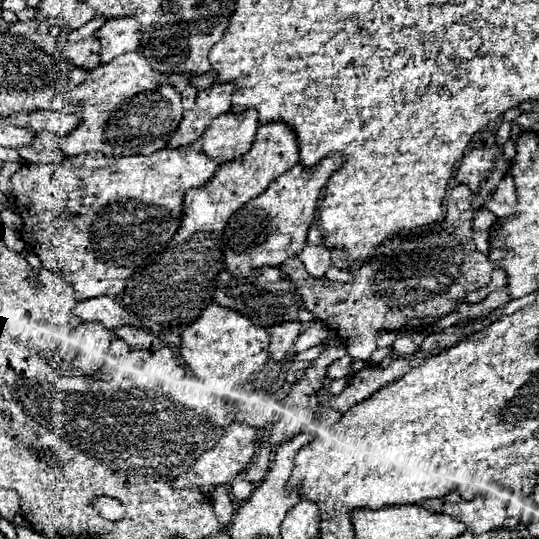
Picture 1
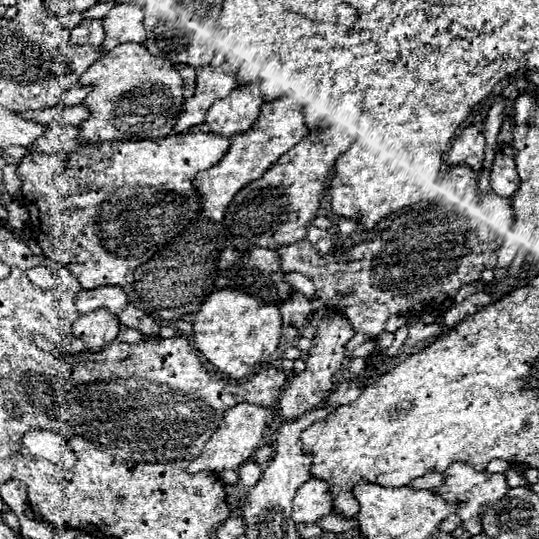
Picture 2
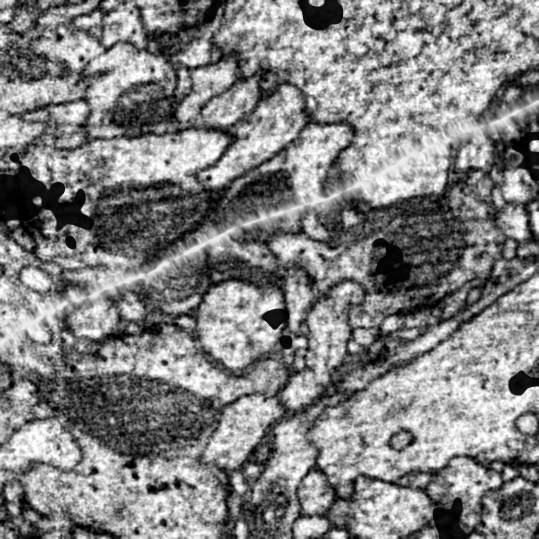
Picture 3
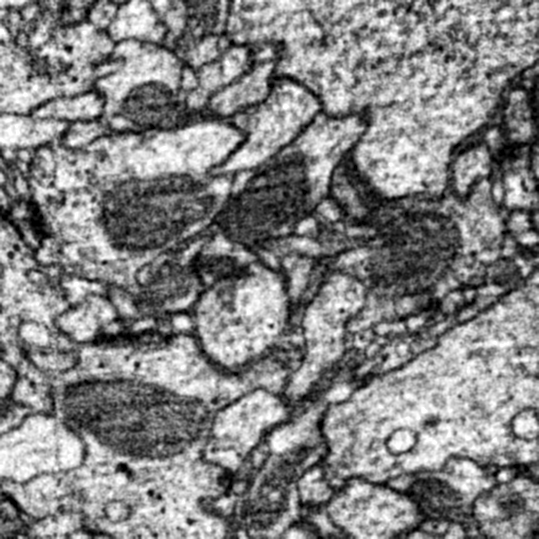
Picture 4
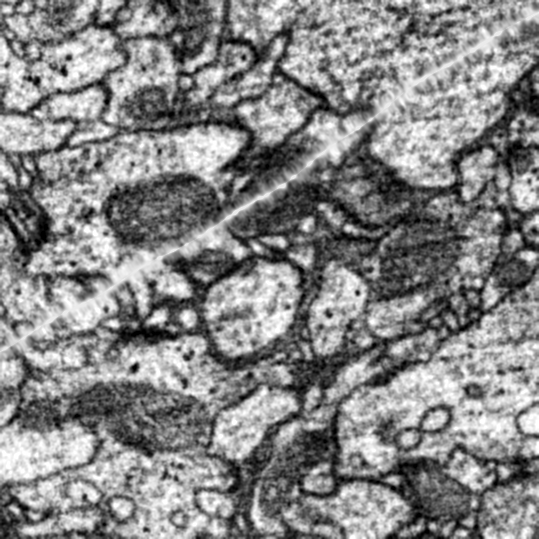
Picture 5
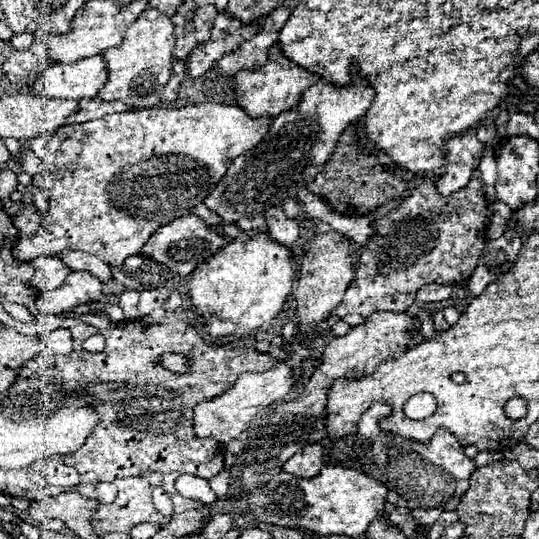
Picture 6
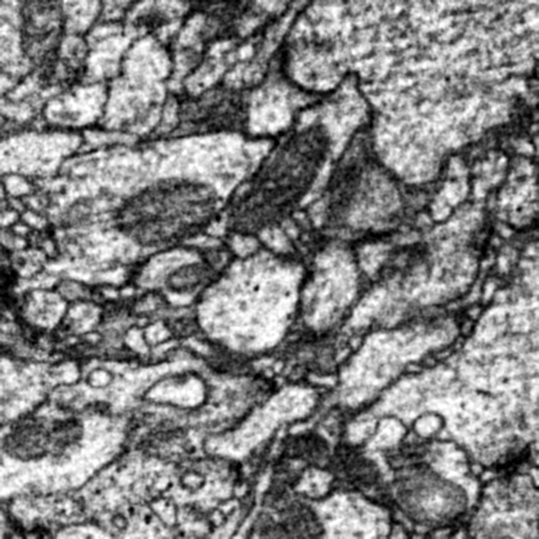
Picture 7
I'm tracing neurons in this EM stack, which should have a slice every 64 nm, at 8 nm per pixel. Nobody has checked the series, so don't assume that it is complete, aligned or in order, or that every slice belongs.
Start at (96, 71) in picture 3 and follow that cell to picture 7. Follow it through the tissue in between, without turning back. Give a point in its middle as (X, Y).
(135, 100)

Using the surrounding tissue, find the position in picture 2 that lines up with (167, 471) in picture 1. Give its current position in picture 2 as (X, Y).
(173, 458)

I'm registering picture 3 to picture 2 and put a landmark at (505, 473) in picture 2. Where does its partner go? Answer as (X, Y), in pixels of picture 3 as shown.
(504, 469)

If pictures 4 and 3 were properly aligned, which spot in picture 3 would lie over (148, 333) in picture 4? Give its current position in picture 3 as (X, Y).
(151, 331)

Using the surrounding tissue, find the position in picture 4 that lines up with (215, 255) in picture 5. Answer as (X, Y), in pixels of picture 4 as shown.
(211, 258)

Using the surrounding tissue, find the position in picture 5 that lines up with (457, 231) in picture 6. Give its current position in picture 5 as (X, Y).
(473, 244)

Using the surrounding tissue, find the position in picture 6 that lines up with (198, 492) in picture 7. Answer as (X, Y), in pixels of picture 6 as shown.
(189, 464)

